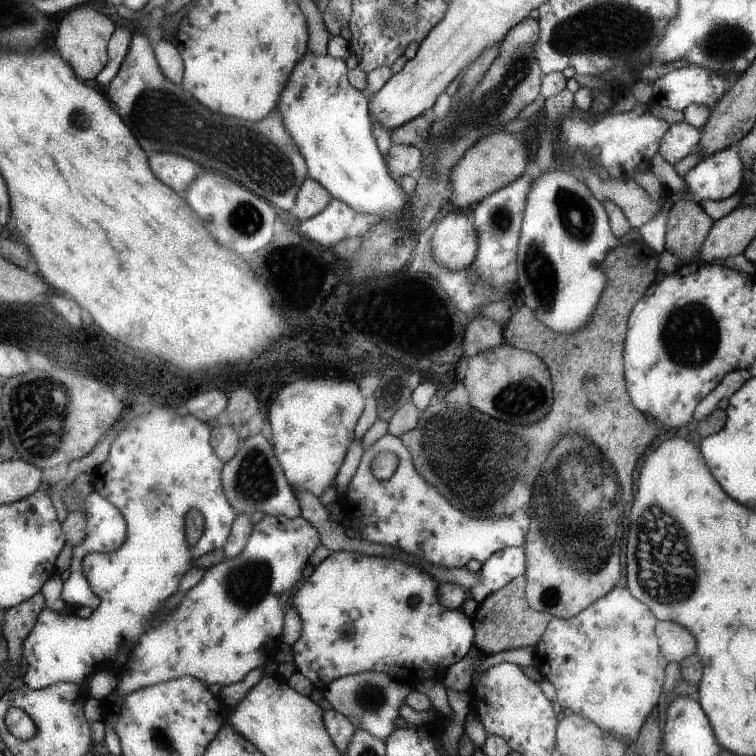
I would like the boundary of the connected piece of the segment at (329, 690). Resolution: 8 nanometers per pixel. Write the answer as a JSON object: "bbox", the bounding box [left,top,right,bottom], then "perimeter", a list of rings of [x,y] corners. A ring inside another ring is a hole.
{"bbox":[324,672,411,741],"perimeter":[[[360,672],[360,674],[344,675],[332,681],[326,686],[324,697],[334,709],[347,715],[356,729],[370,731],[371,734],[385,741],[390,736],[390,732],[397,728],[394,720],[398,718],[398,708],[402,702],[405,702],[411,689],[405,682],[392,680],[386,674]]]}

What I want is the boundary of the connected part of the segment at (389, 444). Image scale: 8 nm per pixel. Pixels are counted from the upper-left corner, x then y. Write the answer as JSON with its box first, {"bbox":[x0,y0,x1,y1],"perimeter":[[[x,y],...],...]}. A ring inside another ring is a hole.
{"bbox":[338,435,524,568],"perimeter":[[[384,435],[377,442],[374,442],[370,448],[363,450],[360,464],[358,465],[354,478],[350,480],[349,488],[338,497],[338,503],[343,510],[343,516],[354,520],[358,524],[360,539],[376,544],[386,544],[392,548],[398,548],[410,556],[416,556],[422,562],[430,562],[434,566],[444,566],[444,568],[464,568],[472,558],[484,564],[488,558],[494,556],[499,550],[508,547],[524,548],[524,530],[520,524],[512,518],[474,518],[460,512],[454,508],[432,484],[428,484],[420,476],[418,468],[415,466],[414,458],[408,450],[403,439]],[[380,452],[394,452],[399,458],[399,464],[396,471],[388,479],[377,479],[372,475],[372,460]]]}

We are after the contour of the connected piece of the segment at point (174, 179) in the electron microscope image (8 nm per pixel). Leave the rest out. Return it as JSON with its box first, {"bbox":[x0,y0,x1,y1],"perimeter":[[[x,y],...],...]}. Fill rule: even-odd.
{"bbox":[148,152,200,192],"perimeter":[[[150,152],[148,158],[152,158],[152,170],[156,170],[156,174],[160,174],[168,186],[180,192],[184,192],[188,184],[191,185],[192,180],[195,181],[200,175],[198,164],[185,156],[170,152]]]}

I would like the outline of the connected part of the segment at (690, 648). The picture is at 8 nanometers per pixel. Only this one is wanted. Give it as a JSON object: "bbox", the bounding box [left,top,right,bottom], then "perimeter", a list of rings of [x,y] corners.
{"bbox":[655,621,699,662],"perimeter":[[[658,621],[655,630],[659,646],[668,662],[680,662],[699,650],[697,639],[687,627],[672,621]]]}

